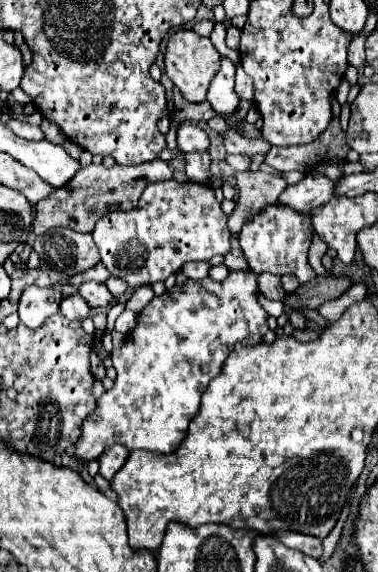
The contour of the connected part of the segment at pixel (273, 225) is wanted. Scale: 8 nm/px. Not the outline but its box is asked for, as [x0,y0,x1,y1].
[239,205,317,283]

